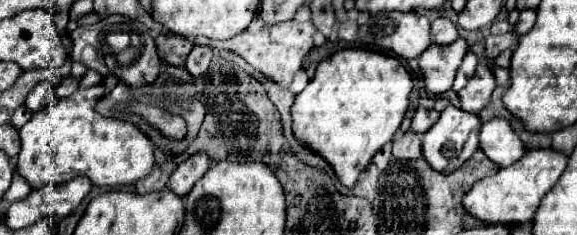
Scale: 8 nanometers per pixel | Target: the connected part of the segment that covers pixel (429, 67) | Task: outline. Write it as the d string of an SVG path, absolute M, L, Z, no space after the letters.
M457 38L451 46L431 44L419 56L419 70L423 74L423 88L427 94L443 94L451 88L455 72L467 54L467 42Z

